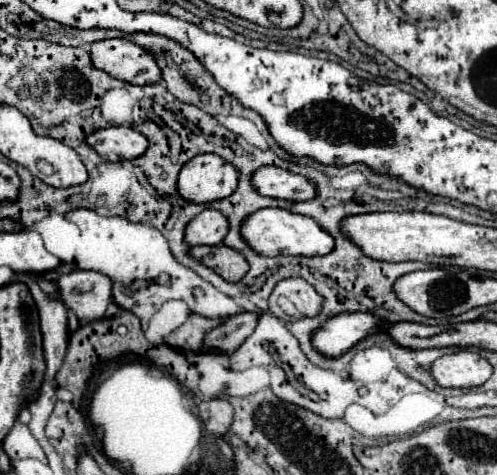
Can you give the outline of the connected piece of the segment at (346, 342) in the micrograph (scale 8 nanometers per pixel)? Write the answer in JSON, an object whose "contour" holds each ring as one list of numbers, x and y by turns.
{"contour":[[355,312,355,314,339,314,323,328,319,328,313,336,315,350,323,352,325,356,341,356,343,352,351,350,361,338,371,332,377,332,385,326,383,320,369,312]]}

